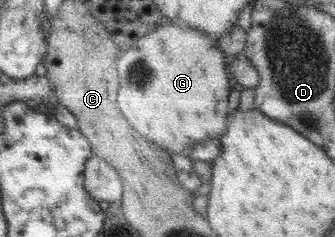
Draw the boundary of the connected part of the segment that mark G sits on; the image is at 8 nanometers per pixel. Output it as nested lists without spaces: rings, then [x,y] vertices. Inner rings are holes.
[[[164,21],[155,30],[139,37],[122,51],[115,63],[118,90],[116,103],[122,118],[143,138],[169,154],[189,156],[191,145],[205,139],[217,139],[225,132],[229,80],[225,72],[225,55],[217,48],[217,36],[204,35],[187,26]]]

